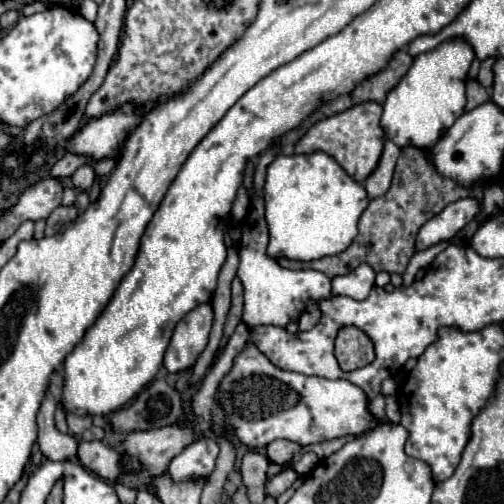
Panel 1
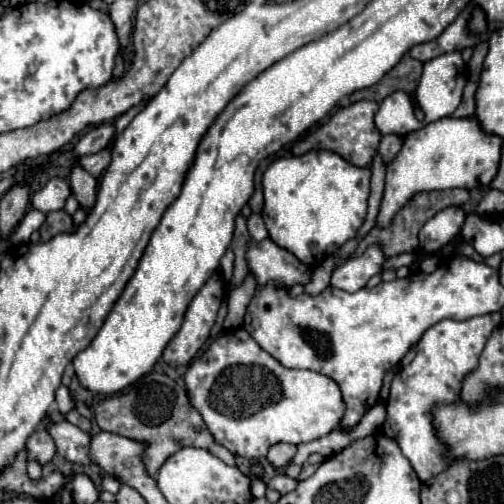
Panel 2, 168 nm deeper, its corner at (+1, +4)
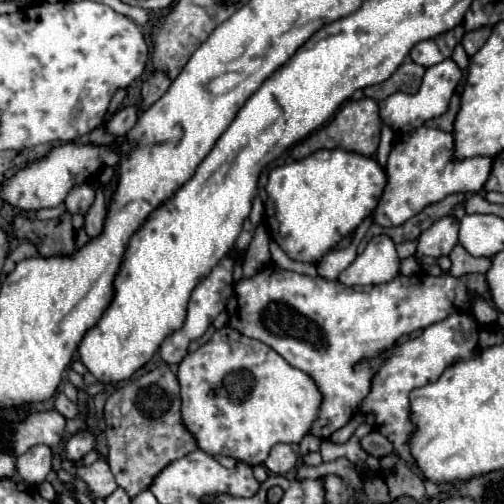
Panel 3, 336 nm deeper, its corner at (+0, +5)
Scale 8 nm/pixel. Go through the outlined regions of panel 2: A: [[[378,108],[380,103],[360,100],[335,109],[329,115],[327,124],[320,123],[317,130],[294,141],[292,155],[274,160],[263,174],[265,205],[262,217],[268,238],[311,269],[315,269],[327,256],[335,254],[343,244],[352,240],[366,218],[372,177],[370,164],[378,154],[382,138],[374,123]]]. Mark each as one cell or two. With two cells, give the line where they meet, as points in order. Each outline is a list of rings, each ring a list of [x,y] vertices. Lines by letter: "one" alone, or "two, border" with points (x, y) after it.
A: two, border (292, 155), (300, 155), (312, 149), (327, 149), (335, 151), (354, 165), (369, 167)

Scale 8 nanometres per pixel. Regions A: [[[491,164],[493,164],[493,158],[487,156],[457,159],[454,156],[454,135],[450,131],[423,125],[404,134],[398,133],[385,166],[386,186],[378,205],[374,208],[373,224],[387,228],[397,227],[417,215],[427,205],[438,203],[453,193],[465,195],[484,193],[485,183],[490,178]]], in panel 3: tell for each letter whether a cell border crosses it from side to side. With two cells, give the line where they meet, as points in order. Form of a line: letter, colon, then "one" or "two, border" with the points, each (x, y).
A: one

